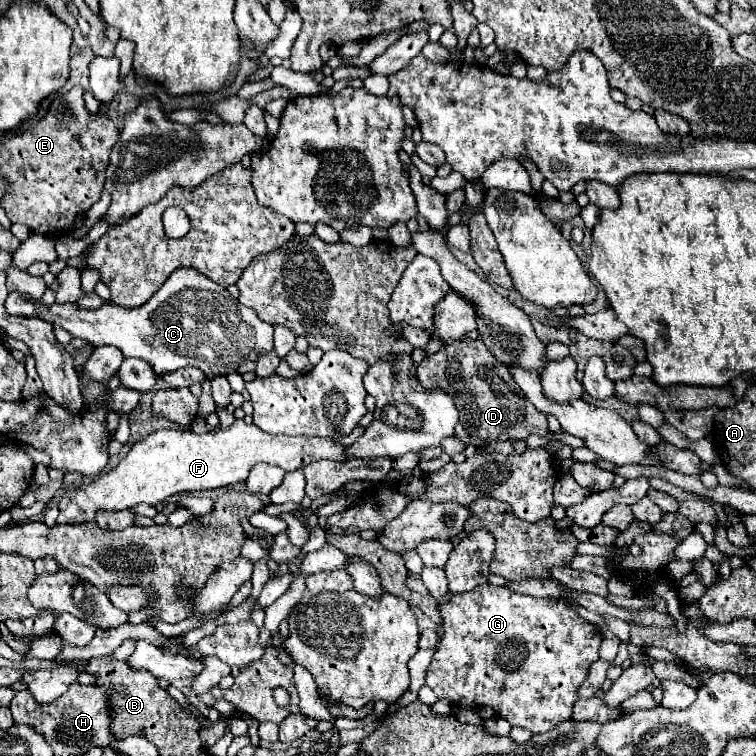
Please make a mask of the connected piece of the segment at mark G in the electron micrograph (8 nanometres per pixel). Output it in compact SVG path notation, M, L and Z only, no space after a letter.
M482 584L472 592L454 596L442 606L444 636L428 666L426 684L438 698L446 698L460 708L490 706L512 726L542 734L572 718L578 688L588 678L590 666L598 660L600 632L594 624L580 618L572 608L548 598L514 594L504 586Z

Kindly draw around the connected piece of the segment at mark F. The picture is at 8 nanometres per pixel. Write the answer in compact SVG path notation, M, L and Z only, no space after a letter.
M234 420L230 428L220 428L208 434L194 434L192 430L156 430L154 434L138 440L114 470L96 476L82 488L66 490L58 502L58 522L92 522L96 510L126 510L142 502L156 506L178 492L196 492L238 484L244 482L252 466L260 462L294 472L318 460L344 462L346 446L330 438L272 436L254 424L246 424L244 420Z

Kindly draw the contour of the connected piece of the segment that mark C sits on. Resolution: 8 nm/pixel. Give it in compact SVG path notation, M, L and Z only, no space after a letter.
M192 268L172 272L160 292L156 292L152 300L140 308L104 304L98 310L88 310L72 302L54 302L52 306L44 306L42 302L30 300L20 292L10 292L4 306L12 316L42 318L50 324L62 326L74 338L86 340L94 346L112 344L120 348L124 356L150 362L158 376L182 366L196 366L208 378L214 378L216 374L226 376L236 372L242 362L256 360L260 354L272 350L272 324L260 320L252 308L242 306L228 294L226 288Z

